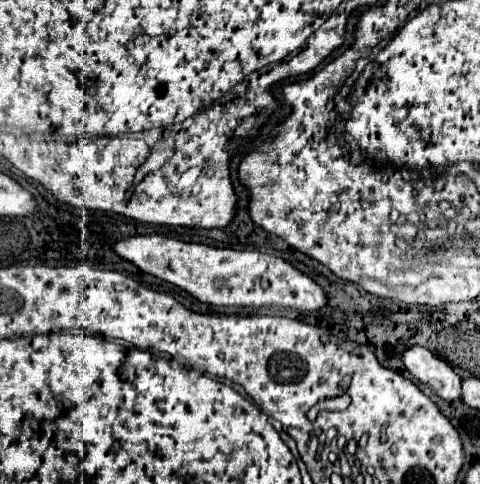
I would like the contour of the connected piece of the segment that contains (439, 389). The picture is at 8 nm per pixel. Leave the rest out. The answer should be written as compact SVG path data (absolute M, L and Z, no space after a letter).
M413 345L403 351L405 369L421 383L425 383L437 397L457 403L461 401L461 377L439 357L435 357L427 347Z

